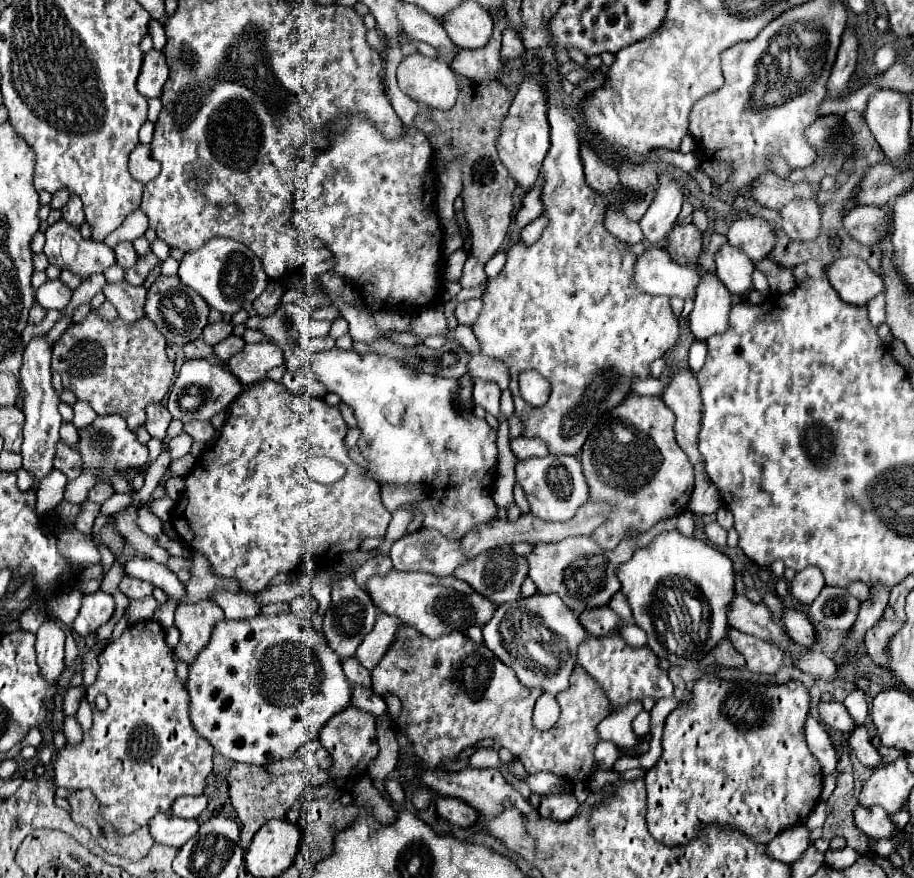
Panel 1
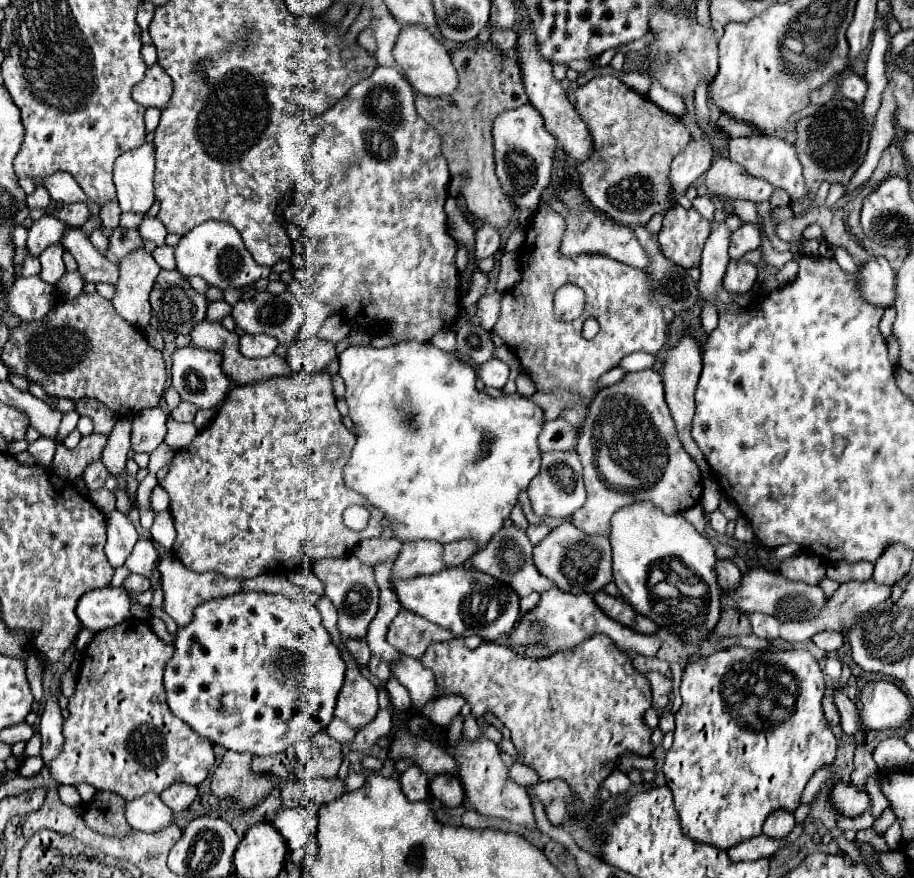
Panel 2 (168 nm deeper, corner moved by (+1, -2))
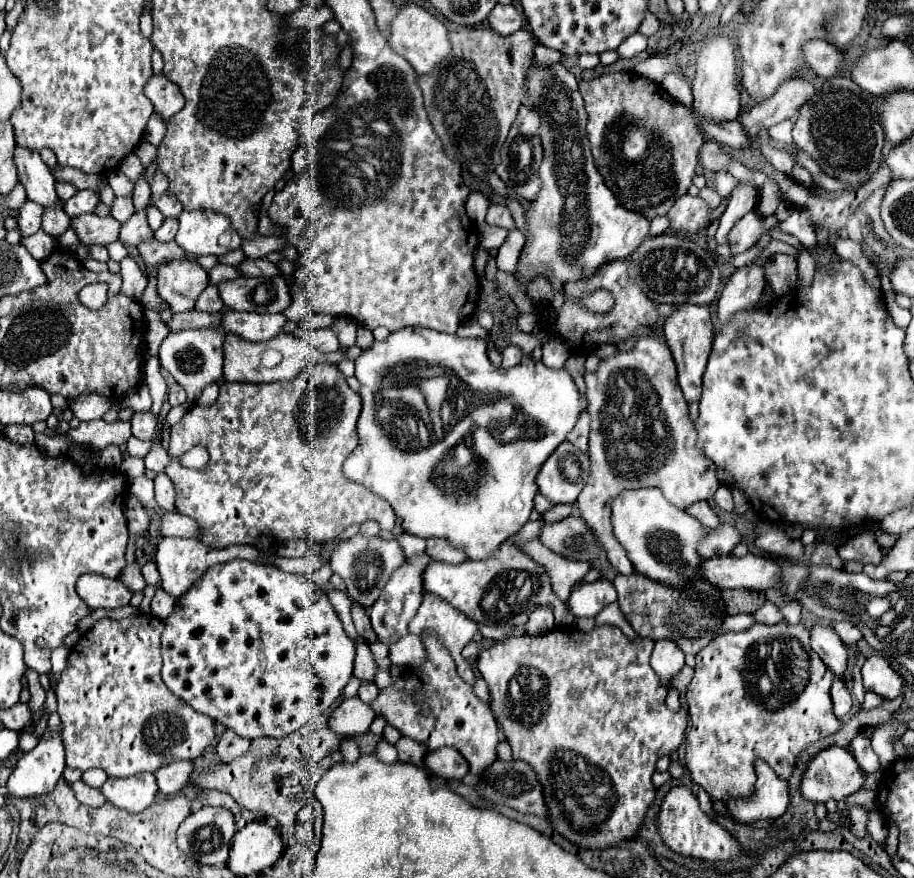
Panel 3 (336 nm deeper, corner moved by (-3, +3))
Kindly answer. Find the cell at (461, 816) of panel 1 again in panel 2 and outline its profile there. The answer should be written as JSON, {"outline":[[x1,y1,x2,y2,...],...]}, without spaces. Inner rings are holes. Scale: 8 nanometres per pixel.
{"outline":[[438,774,430,780,428,784,430,788,430,794,434,798,438,798,444,806,460,806,464,802,464,790,462,790,462,784,456,776,452,774]]}

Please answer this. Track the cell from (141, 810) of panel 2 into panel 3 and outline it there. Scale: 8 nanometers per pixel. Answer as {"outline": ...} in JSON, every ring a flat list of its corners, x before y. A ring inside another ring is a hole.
{"outline":[[138,773,128,779,108,779,102,793,118,809,128,813,144,813,156,803,158,785,152,773]]}

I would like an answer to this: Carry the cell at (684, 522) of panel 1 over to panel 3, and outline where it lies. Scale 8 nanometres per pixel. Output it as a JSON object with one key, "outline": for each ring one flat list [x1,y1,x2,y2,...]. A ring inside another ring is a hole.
{"outline":[[708,501,692,503,686,511,688,511,694,519,698,519,704,527,708,527,708,529,718,529,718,527,720,527,720,519,718,519,718,515,712,511,712,507,708,505]]}

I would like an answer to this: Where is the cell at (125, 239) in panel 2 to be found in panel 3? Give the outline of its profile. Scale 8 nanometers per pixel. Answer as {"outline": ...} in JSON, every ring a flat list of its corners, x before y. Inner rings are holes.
{"outline":[[86,213,72,219,72,227,78,237,86,245,108,245,118,241,120,223,114,217,96,217,94,213]]}

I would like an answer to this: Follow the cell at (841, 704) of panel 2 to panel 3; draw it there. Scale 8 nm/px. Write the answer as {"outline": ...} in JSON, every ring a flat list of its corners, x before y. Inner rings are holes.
{"outline":[[814,627,812,629,812,649,830,667,834,677,846,681,848,651,842,645,840,637,836,637,836,631,832,627]]}

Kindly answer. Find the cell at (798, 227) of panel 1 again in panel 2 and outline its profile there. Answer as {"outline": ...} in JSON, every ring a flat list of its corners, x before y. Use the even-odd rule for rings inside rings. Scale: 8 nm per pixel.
{"outline":[[748,136,748,138,732,138,728,144,728,152,730,152,730,160,740,164,742,168,746,168,748,174,760,176,760,178,768,180,772,186,784,188,792,198,792,204,796,200,802,200,808,194,794,144,784,142,780,138,770,138,770,136]]}

